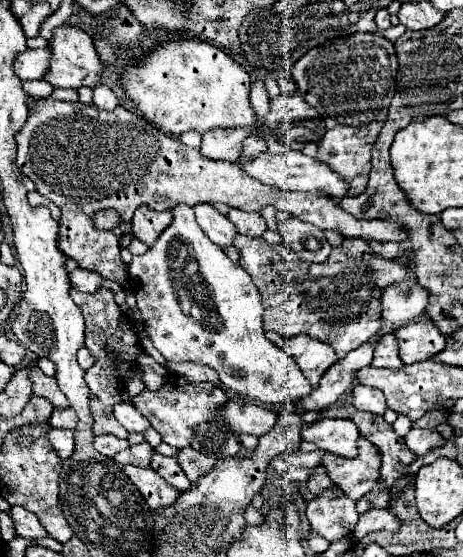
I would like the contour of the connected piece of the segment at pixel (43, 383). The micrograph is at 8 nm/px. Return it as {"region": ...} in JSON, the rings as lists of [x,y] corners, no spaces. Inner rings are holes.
{"region":[[[36,368],[36,370],[30,372],[30,380],[32,380],[34,394],[50,400],[50,404],[52,404],[54,408],[68,408],[66,396],[64,396],[62,390],[58,388],[56,378],[48,378],[46,374],[42,374],[42,372]]]}

